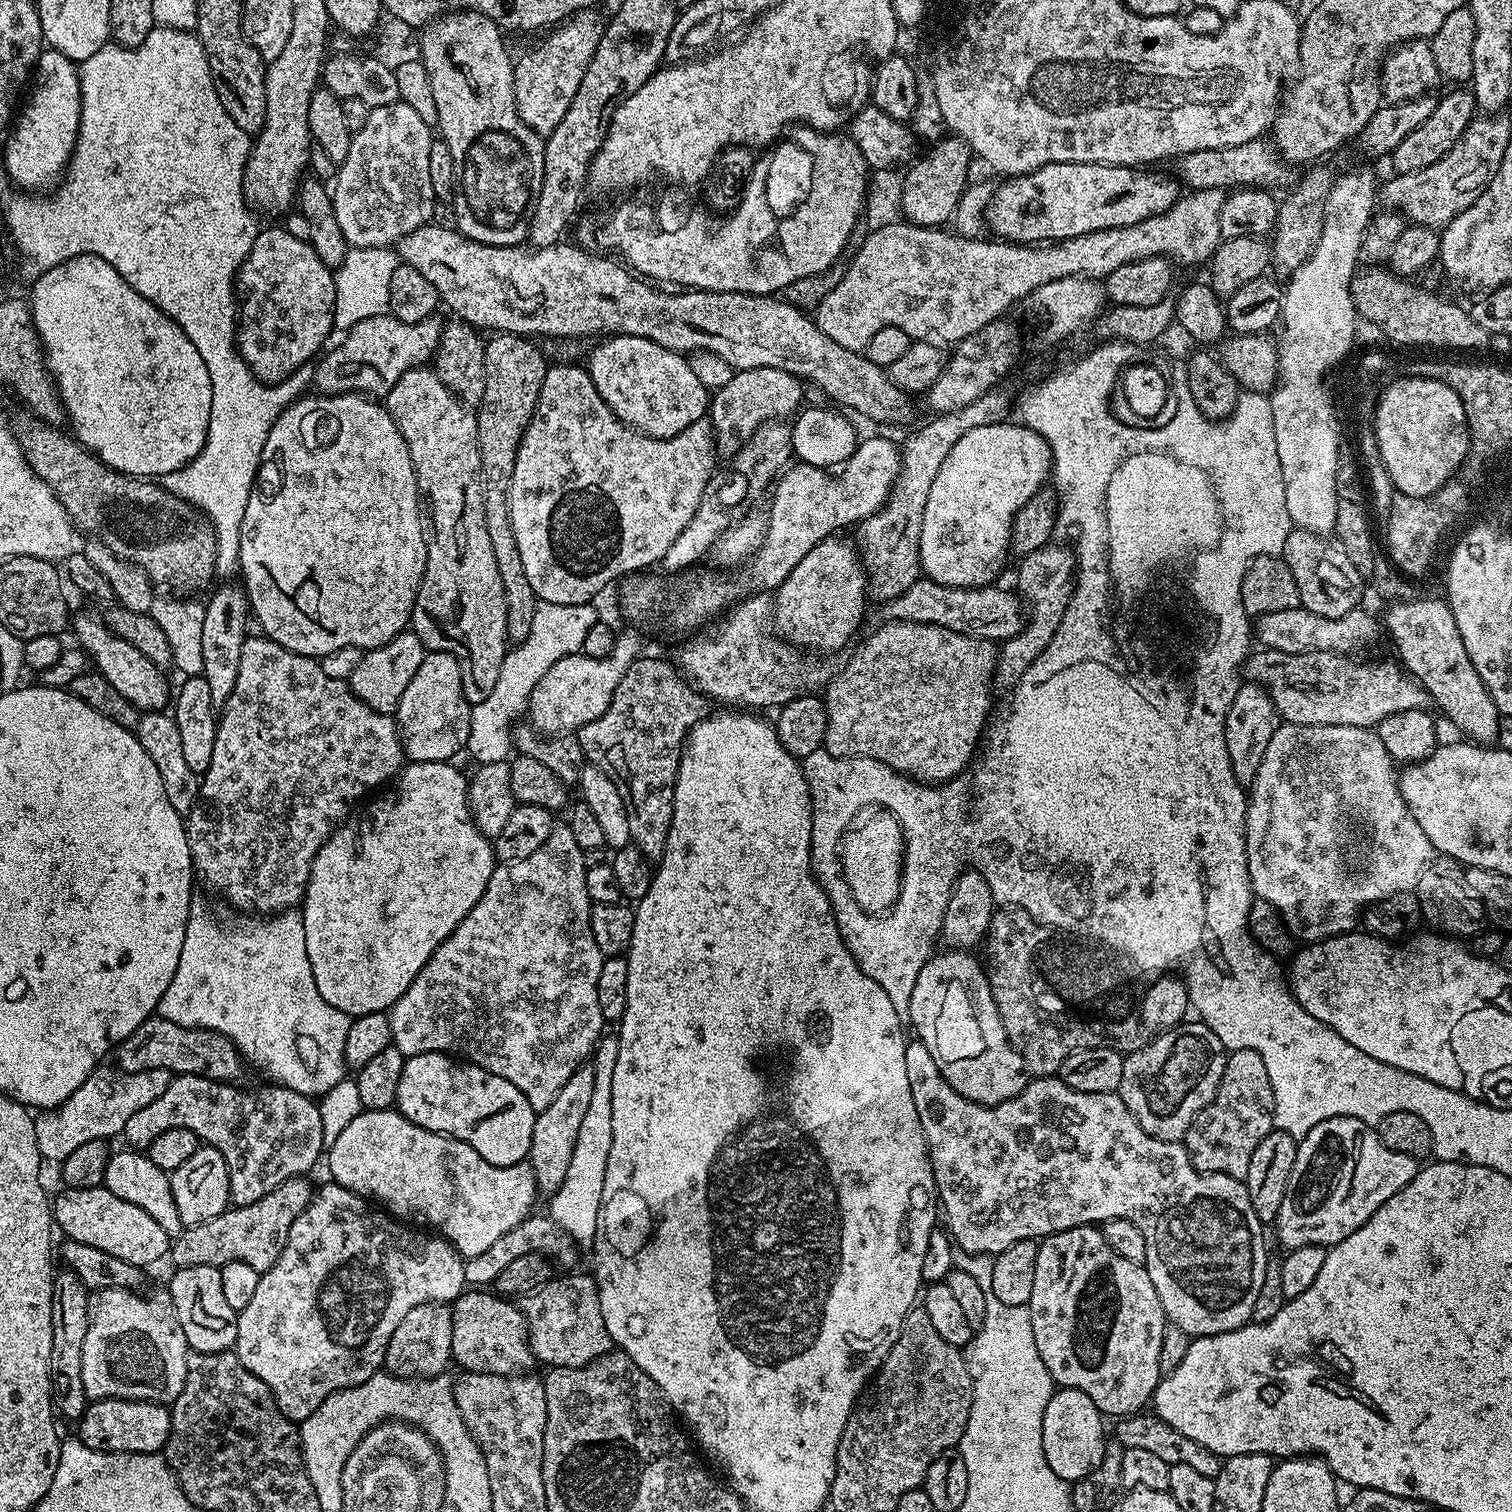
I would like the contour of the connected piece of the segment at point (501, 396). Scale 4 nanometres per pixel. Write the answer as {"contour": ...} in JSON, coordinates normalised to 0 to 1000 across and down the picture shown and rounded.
{"contour":[[[339,220],[326,222],[320,229],[321,242],[321,259],[319,260],[314,271],[316,282],[316,298],[317,298],[317,316],[320,319],[320,337],[321,351],[324,353],[324,361],[327,361],[327,369],[329,372],[329,380],[332,380],[335,393],[335,417],[339,427],[346,426],[353,411],[355,396],[351,390],[351,384],[343,369],[343,358],[340,358],[340,351],[336,337],[336,322],[340,313],[340,303],[345,287],[354,271],[356,261],[358,258],[358,250],[361,250],[364,241],[360,239],[356,227],[349,222],[341,222]]]}

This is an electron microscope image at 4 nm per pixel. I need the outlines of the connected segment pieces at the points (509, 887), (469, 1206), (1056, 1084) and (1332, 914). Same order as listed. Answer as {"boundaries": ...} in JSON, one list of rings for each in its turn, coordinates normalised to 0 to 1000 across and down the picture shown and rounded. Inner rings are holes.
{"boundaries":[[[[370,544],[366,547],[364,554],[351,567],[345,567],[339,571],[329,571],[327,578],[313,602],[303,610],[300,616],[292,623],[290,628],[276,642],[276,647],[271,649],[271,655],[263,660],[263,663],[257,669],[259,690],[267,699],[282,696],[295,696],[301,697],[308,702],[321,706],[324,710],[329,710],[329,713],[335,713],[339,718],[343,718],[345,724],[348,724],[348,729],[353,735],[358,735],[369,726],[369,721],[374,718],[374,713],[380,710],[380,708],[387,706],[388,702],[394,696],[394,690],[401,683],[401,675],[398,673],[398,667],[396,665],[396,644],[398,642],[398,636],[401,634],[396,628],[396,623],[393,623],[393,615],[390,615],[390,604],[392,595],[388,591],[388,574],[386,573],[387,563],[380,557],[380,552],[377,552],[375,544]]],[[[253,733],[249,735],[243,734],[239,735],[237,739],[234,739],[234,742],[231,742],[231,745],[229,745],[229,747],[226,747],[226,750],[224,750],[224,753],[221,753],[221,755],[216,760],[216,767],[216,765],[217,775],[220,777],[218,778],[222,782],[226,783],[229,787],[231,787],[234,790],[248,795],[253,801],[259,803],[265,808],[272,808],[273,810],[282,811],[284,813],[288,813],[294,820],[297,820],[304,827],[304,830],[308,832],[313,829],[319,829],[326,821],[329,821],[329,819],[332,819],[332,816],[335,816],[335,813],[340,813],[340,811],[343,811],[345,806],[345,801],[344,802],[345,771],[327,771],[324,769],[321,769],[321,766],[319,766],[319,763],[316,763],[316,761],[313,761],[313,758],[308,758],[308,755],[301,754],[299,751],[293,751],[289,749],[282,747],[279,745],[269,741],[264,734]]],[[[605,687],[601,687],[599,690],[599,713],[602,716],[602,724],[604,724],[604,734],[607,734],[607,742],[610,745],[610,750],[611,755],[614,756],[614,765],[616,769],[616,776],[618,776],[618,782],[619,782],[619,790],[620,792],[621,798],[623,800],[623,807],[626,810],[626,814],[629,818],[630,823],[636,828],[646,828],[647,831],[652,831],[658,829],[665,827],[668,824],[671,824],[671,821],[676,821],[677,820],[687,821],[691,817],[696,817],[702,813],[708,813],[708,812],[716,812],[718,811],[725,811],[731,807],[744,807],[750,811],[753,811],[753,813],[755,813],[755,819],[758,819],[758,832],[757,833],[757,838],[759,839],[761,843],[761,848],[763,848],[763,853],[766,853],[766,858],[769,861],[769,866],[771,871],[777,878],[784,880],[784,882],[789,885],[792,884],[806,884],[809,881],[815,881],[819,878],[823,878],[828,872],[828,867],[829,866],[829,860],[832,859],[832,853],[834,852],[835,848],[837,845],[837,840],[839,839],[839,834],[840,829],[839,825],[836,823],[836,815],[837,815],[837,810],[834,810],[832,803],[829,803],[829,798],[827,798],[827,790],[825,789],[825,784],[822,780],[817,780],[811,776],[803,776],[802,775],[794,775],[788,771],[788,767],[786,765],[786,761],[782,756],[776,754],[767,754],[761,750],[758,750],[758,747],[755,747],[755,745],[753,745],[753,742],[750,739],[750,737],[747,737],[747,734],[742,729],[742,726],[737,722],[729,722],[729,724],[718,724],[714,722],[710,720],[706,720],[701,714],[698,712],[688,712],[687,713],[683,713],[677,718],[677,720],[672,724],[670,728],[666,728],[662,730],[653,731],[645,730],[644,728],[640,728],[636,724],[634,724],[628,718],[628,716],[626,716],[626,713],[623,713],[623,710],[620,708],[620,705],[618,705],[618,700],[615,700],[615,694],[612,694],[612,692],[610,688]]],[[[847,478],[843,483],[843,488],[840,488],[840,493],[837,493],[837,499],[835,499],[835,507],[832,507],[832,512],[827,520],[825,527],[824,570],[829,591],[833,595],[840,597],[840,599],[843,599],[843,602],[845,602],[845,604],[849,608],[849,611],[855,620],[860,621],[860,619],[862,623],[877,622],[880,619],[887,619],[888,616],[895,616],[901,604],[905,599],[911,597],[912,595],[936,589],[940,578],[948,568],[946,554],[943,554],[938,541],[935,541],[933,533],[930,533],[926,524],[924,506],[917,496],[917,493],[914,493],[914,488],[911,488],[910,483],[906,481]]]]}

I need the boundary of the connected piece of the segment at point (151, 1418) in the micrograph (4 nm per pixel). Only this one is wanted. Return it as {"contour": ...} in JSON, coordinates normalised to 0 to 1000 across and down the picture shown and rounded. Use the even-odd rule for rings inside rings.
{"contour":[[[62,926],[52,940],[52,951],[63,960],[105,961],[114,948],[114,935],[101,926]]]}

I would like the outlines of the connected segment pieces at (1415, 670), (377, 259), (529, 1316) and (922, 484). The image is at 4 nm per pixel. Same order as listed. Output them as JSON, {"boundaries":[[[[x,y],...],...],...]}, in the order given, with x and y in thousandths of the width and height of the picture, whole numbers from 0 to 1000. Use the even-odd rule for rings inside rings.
{"boundaries":[[[[957,396],[925,397],[917,400],[918,405],[914,407],[914,413],[923,423],[925,438],[938,450],[945,461],[955,470],[955,474],[966,484],[969,484],[972,490],[984,493],[992,484],[993,472],[985,462],[985,456],[978,448],[978,443],[967,427],[967,419],[964,419],[964,411],[959,403]]],[[[231,163],[229,171],[226,171],[224,177],[221,180],[222,196],[220,208],[220,215],[223,218],[229,218],[237,216],[237,213],[242,213],[242,210],[255,208],[258,200],[258,184],[265,174],[264,169],[259,163]]],[[[373,843],[370,845],[362,847],[354,854],[346,858],[345,867],[347,874],[349,875],[349,890],[352,892],[352,896],[355,900],[362,902],[366,905],[384,905],[396,898],[398,898],[401,894],[405,894],[406,890],[403,882],[401,880],[401,872],[398,872],[398,861],[396,858],[396,851],[394,843],[378,844],[381,843]]],[[[664,255],[655,257],[649,263],[642,266],[642,269],[638,269],[636,271],[631,272],[624,272],[620,274],[619,278],[609,282],[606,286],[603,286],[601,288],[601,292],[597,294],[597,306],[595,308],[595,315],[593,320],[590,322],[590,325],[587,331],[585,333],[582,338],[579,339],[575,343],[569,344],[565,350],[565,359],[569,366],[569,372],[571,374],[571,378],[574,382],[574,388],[577,395],[579,394],[582,398],[587,398],[594,396],[595,393],[599,393],[602,388],[604,388],[606,384],[609,383],[610,376],[608,375],[608,354],[610,353],[610,340],[612,340],[612,329],[615,329],[615,321],[618,321],[618,315],[620,314],[620,311],[623,306],[626,306],[626,300],[631,298],[634,290],[636,287],[642,287],[644,282],[655,282],[655,280],[663,280],[667,272],[667,269],[671,267],[671,262],[664,257]]]]}

